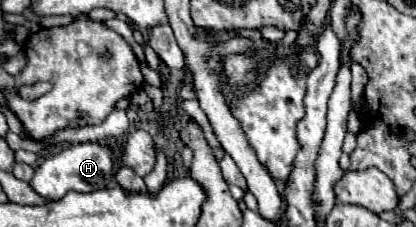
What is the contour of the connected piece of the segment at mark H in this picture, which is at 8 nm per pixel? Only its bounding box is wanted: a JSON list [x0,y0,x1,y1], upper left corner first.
[31,143,115,199]

